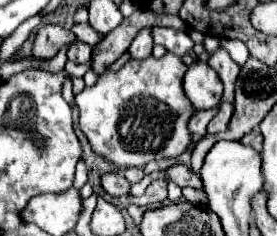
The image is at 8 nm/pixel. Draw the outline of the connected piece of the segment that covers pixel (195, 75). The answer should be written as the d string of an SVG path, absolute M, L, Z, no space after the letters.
M194 62L184 76L184 94L194 110L210 110L220 104L222 82L206 62Z

